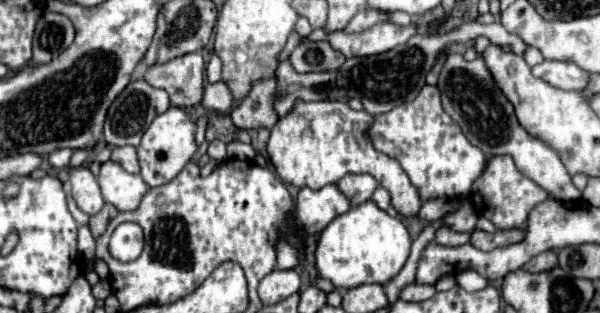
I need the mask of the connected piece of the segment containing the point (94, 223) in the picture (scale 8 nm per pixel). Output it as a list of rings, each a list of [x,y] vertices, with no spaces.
[[[105,204],[105,206],[103,206],[103,210],[101,210],[99,214],[95,214],[95,216],[91,216],[91,218],[89,218],[91,234],[93,234],[95,238],[99,238],[99,236],[107,230],[107,224],[109,224],[117,214],[119,214],[119,212],[117,212],[117,208],[115,208],[113,204]]]

